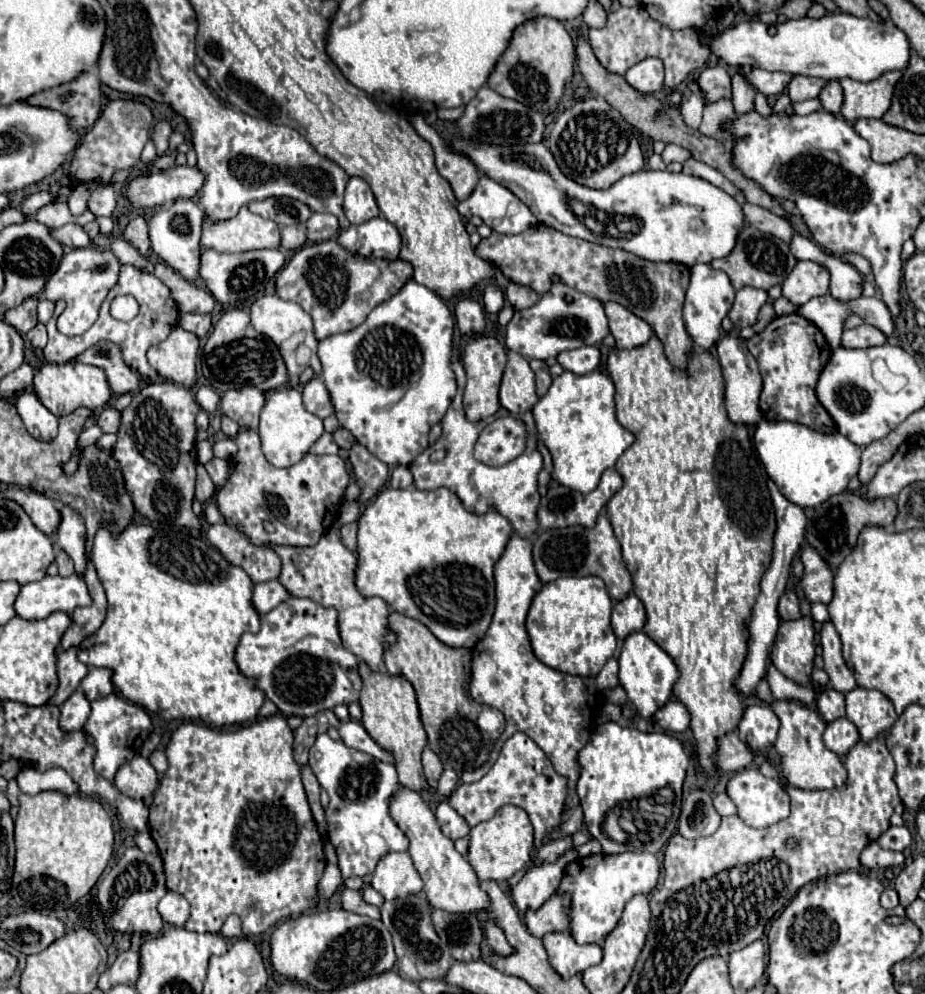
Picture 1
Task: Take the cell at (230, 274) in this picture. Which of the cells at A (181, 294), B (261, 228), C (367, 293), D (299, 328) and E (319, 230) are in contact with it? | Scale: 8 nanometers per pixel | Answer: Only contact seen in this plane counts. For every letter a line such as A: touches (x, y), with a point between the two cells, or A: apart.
A: touches (211, 294)
B: touches (240, 252)
C: touches (277, 271)
D: touches (257, 297)
E: apart

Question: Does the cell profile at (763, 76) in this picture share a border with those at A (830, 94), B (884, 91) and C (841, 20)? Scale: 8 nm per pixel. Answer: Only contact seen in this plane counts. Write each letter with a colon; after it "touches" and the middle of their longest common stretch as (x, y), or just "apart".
A: apart
B: apart
C: touches (773, 71)

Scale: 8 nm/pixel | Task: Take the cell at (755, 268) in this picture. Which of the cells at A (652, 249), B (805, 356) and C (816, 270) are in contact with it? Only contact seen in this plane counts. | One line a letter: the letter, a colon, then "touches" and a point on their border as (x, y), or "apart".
A: touches (731, 249)
B: apart
C: touches (789, 272)

